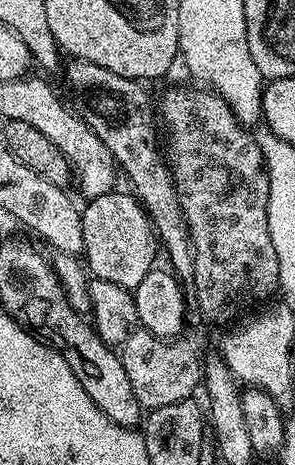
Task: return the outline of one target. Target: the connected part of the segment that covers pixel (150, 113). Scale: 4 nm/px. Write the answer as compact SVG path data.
M73 59L64 64L63 71L69 74L72 110L88 125L91 133L111 149L114 164L123 172L124 178L125 175L129 178L132 192L153 222L164 258L165 255L169 258L168 266L173 274L182 284L192 284L195 249L173 184L173 173L162 148L161 151L157 148L157 135L153 132L155 99L141 88L144 86L138 80L119 77L119 73L111 73L111 69L103 69L103 65L91 65L91 61Z

